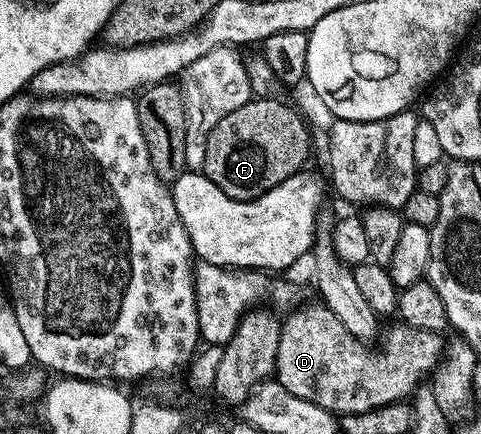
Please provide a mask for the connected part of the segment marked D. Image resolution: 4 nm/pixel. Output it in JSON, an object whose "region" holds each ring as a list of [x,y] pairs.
{"region":[[[307,301],[299,305],[293,312],[285,315],[280,332],[280,348],[276,352],[276,381],[288,388],[292,396],[300,396],[300,400],[308,400],[320,408],[330,411],[335,416],[368,412],[380,408],[384,404],[401,402],[409,399],[419,386],[423,385],[438,368],[442,361],[444,338],[439,332],[417,330],[405,324],[397,324],[381,339],[382,350],[370,351],[365,342],[356,340],[340,320],[321,301]]]}

